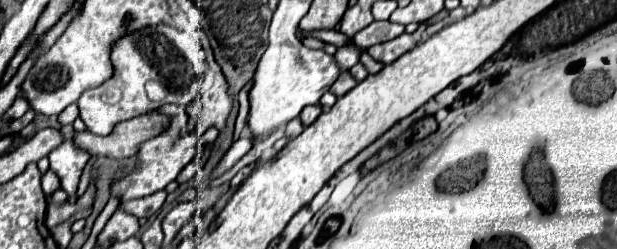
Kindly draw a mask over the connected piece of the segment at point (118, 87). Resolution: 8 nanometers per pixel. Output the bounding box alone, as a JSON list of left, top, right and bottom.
[78,24,206,136]

